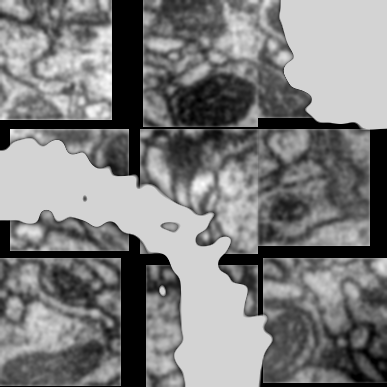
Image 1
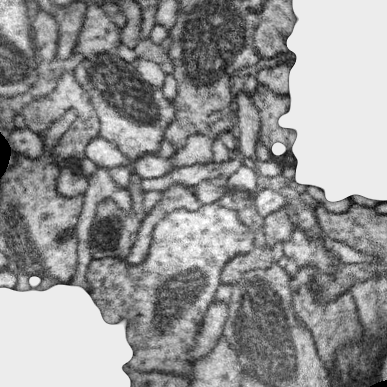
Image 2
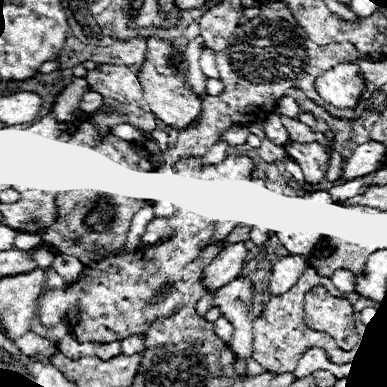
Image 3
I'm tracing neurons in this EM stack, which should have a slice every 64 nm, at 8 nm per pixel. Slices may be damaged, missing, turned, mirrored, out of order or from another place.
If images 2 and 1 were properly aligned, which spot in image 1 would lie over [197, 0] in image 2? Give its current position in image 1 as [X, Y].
[155, 15]

